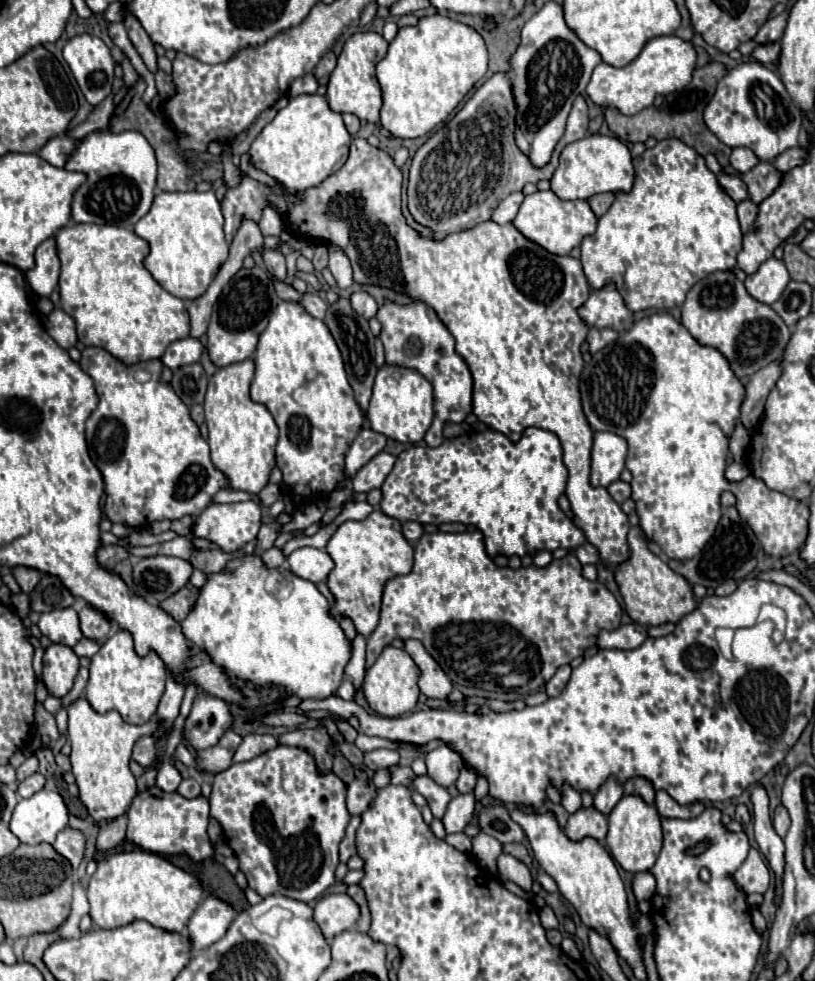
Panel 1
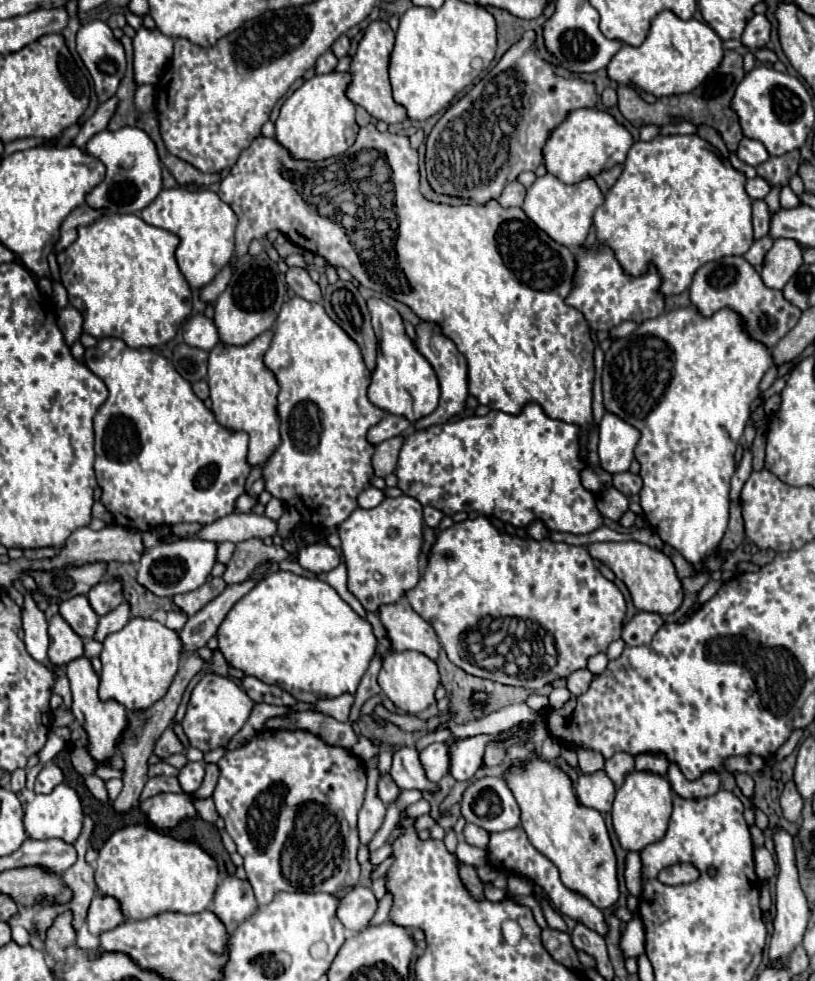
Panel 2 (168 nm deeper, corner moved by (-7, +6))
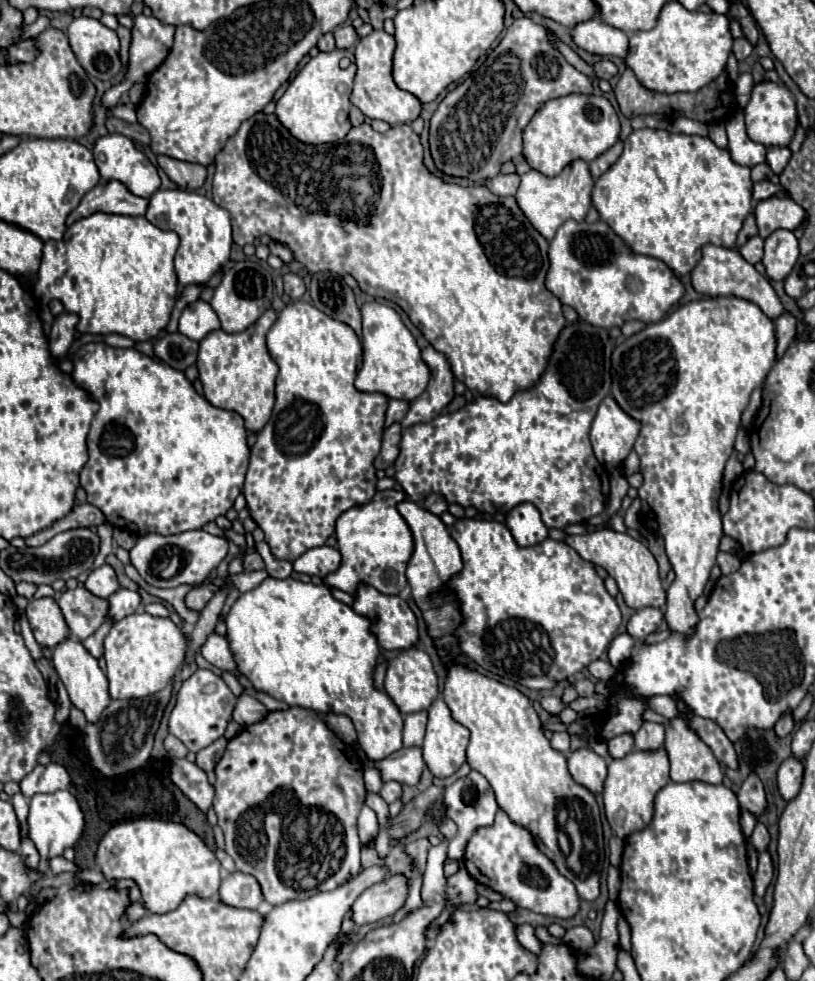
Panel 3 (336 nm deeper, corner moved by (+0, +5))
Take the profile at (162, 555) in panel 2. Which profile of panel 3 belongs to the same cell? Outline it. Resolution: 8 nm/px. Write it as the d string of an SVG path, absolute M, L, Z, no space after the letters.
M191 530L173 536L145 534L137 538L131 548L131 564L137 568L141 578L155 588L177 588L181 584L195 586L203 582L213 568L227 556L227 540L211 536L203 530Z

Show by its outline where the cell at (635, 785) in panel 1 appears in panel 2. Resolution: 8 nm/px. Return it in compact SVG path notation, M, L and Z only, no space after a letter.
M640 753L636 755L636 769L638 771L652 771L658 775L666 775L670 761L664 757L664 753Z

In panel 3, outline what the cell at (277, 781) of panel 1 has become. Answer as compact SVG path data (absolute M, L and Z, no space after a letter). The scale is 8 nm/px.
M305 708L269 712L261 722L243 728L229 740L215 774L213 810L225 834L225 850L239 872L251 874L259 882L269 904L277 906L293 898L335 890L359 874L357 814L367 796L363 766L355 750L325 726L321 714Z

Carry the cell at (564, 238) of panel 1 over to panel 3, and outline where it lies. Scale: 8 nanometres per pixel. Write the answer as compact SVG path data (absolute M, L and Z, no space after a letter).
M573 162L569 164L559 176L547 178L537 170L529 170L521 176L521 186L515 194L515 200L523 214L529 218L533 228L545 236L547 240L555 238L557 228L565 220L577 220L583 222L589 206L591 206L591 190L593 190L593 178L589 174L589 168L585 162Z

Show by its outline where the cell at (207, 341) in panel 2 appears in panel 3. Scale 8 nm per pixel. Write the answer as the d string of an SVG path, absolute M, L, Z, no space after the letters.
M197 300L195 304L189 304L183 312L181 312L181 318L179 318L179 332L185 334L187 338L195 340L195 342L201 342L207 334L219 330L219 318L217 314L213 312L213 308L203 302L203 300Z

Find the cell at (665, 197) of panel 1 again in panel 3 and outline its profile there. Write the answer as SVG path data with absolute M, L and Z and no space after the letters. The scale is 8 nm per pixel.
M643 128L629 134L621 158L595 182L591 202L599 218L633 254L659 258L681 278L701 260L701 248L705 244L735 248L743 220L751 212L751 186L749 168L735 164L729 152L717 148L709 138Z

